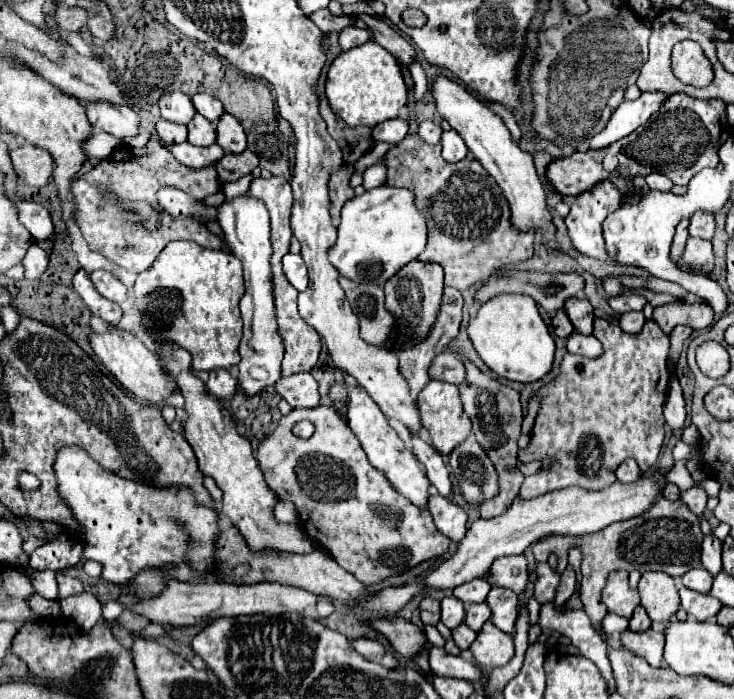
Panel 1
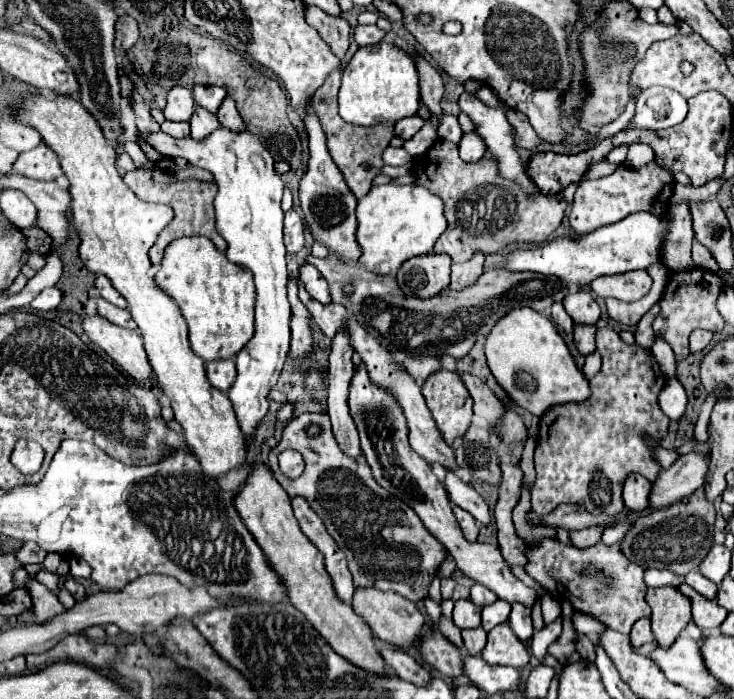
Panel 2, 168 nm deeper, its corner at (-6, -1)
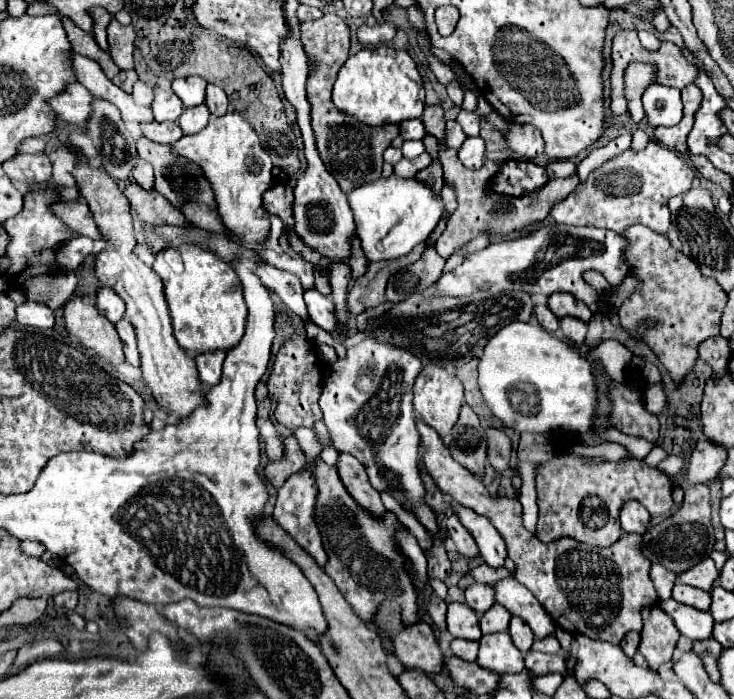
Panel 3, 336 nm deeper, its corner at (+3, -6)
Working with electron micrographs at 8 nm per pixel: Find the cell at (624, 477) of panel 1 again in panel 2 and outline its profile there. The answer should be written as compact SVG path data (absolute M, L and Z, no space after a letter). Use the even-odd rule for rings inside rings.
M630 474L624 482L622 498L628 508L634 512L640 512L648 506L648 494L650 494L650 482L640 474Z

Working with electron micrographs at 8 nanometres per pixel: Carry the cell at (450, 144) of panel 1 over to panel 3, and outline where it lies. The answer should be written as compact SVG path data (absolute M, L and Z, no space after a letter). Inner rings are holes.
M467 137L459 149L459 159L467 169L479 169L485 161L485 143L481 137Z

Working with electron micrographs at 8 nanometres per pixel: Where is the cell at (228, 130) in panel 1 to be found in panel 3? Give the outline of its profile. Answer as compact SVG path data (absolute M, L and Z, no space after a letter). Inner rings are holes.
M207 85L207 95L205 95L205 105L209 107L211 115L225 115L227 113L227 105L229 105L229 99L225 95L225 91L217 85Z

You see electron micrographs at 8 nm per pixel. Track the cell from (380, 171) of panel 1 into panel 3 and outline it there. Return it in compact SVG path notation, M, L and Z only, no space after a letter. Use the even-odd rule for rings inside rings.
M408 140L404 141L401 147L403 157L407 159L415 159L425 151L425 145L422 140Z

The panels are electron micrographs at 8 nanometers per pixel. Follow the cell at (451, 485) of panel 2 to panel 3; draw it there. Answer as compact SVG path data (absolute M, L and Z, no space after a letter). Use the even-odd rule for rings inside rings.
M453 503L453 507L457 509L457 515L459 515L461 523L475 537L483 561L489 567L495 567L495 569L503 567L503 563L507 559L507 545L505 545L505 539L499 535L499 531L489 523L487 517L475 515L475 511L465 509L457 503Z

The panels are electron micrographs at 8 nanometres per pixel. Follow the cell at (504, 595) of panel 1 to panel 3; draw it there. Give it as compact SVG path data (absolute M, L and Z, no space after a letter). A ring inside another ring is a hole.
M519 617L511 619L509 635L521 653L527 653L535 641L535 635L531 635L531 627L527 627L527 623L523 623L523 619Z

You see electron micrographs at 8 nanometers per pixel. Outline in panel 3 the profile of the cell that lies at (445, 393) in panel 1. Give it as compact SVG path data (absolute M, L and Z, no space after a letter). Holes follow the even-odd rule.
M427 365L413 385L413 409L417 415L445 437L459 417L463 401L463 385L443 367Z

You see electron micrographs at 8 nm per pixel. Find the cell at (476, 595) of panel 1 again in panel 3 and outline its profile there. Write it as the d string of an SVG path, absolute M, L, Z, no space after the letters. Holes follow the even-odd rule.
M473 583L465 589L465 603L477 611L477 615L481 617L491 605L495 605L495 591L489 585L481 585L481 583Z

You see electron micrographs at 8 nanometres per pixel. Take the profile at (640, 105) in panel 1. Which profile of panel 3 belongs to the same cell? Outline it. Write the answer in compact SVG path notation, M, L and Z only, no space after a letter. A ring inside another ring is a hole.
M651 85L643 95L643 107L651 125L675 125L681 121L681 95L675 87Z

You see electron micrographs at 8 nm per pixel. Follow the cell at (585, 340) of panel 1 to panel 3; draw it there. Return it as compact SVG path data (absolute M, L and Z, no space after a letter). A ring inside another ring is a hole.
M563 317L559 321L559 327L563 329L565 337L573 343L583 343L585 339L585 333L587 333L587 323L583 323L581 319L575 319L575 317Z

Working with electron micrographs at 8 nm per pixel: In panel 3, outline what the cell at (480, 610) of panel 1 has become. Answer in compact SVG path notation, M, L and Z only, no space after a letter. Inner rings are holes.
M495 603L487 613L481 615L481 631L483 631L483 635L495 633L495 631L507 631L511 617L513 615L503 605Z

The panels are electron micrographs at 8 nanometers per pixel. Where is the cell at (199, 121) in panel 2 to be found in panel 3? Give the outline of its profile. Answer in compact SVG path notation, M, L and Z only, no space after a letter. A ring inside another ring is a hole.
M201 103L199 107L183 111L183 115L179 117L179 127L183 129L185 135L193 135L201 131L207 125L207 121L209 121L209 111L207 111L207 105Z

